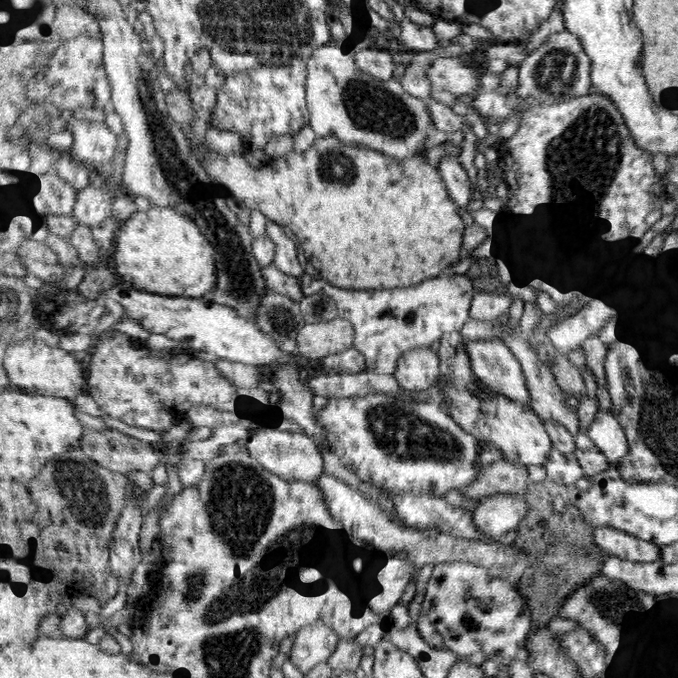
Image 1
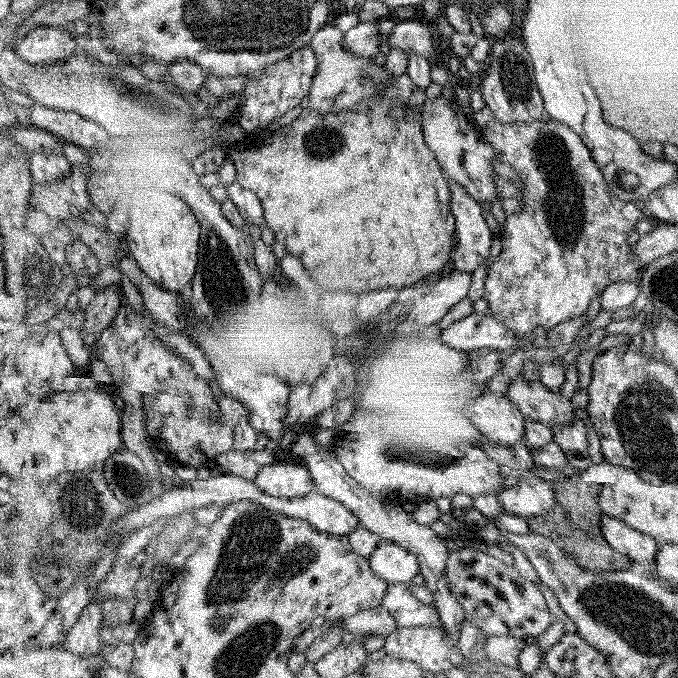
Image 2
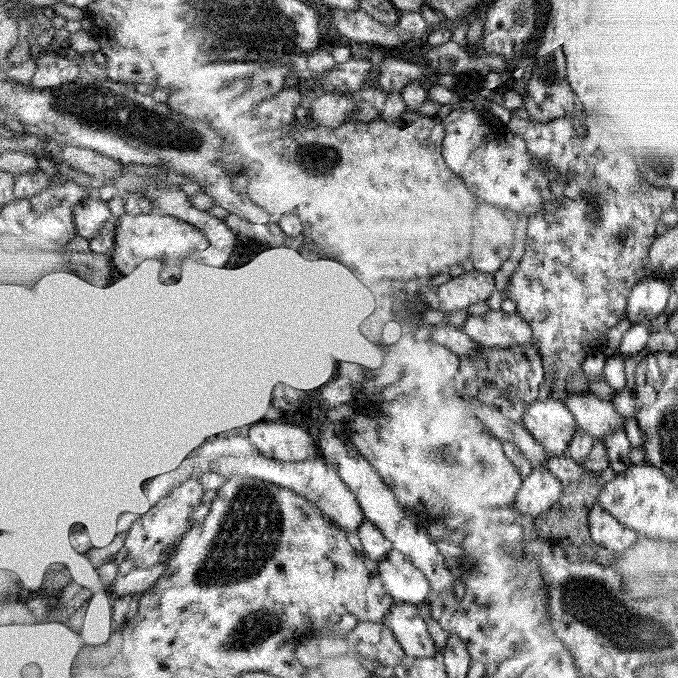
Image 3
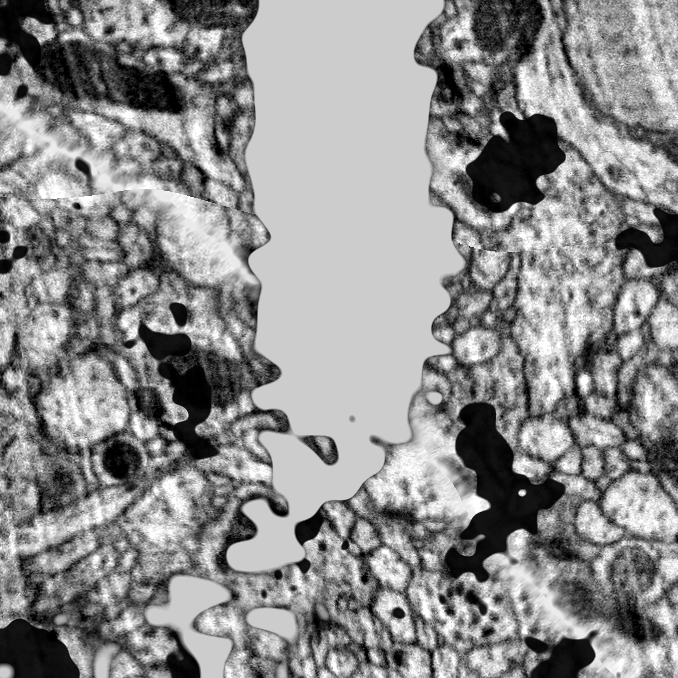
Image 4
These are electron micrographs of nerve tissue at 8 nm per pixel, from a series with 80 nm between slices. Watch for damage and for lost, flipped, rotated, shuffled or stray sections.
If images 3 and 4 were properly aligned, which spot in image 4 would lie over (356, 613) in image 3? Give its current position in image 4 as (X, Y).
(356, 604)

